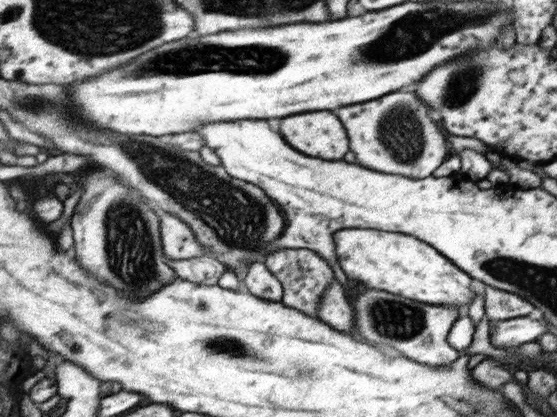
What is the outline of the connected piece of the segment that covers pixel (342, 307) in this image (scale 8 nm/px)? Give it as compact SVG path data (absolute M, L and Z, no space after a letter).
M333 280L322 296L321 304L317 307L317 318L334 330L350 334L353 324L353 310L346 301L340 282Z

